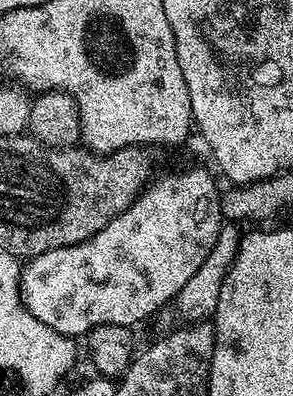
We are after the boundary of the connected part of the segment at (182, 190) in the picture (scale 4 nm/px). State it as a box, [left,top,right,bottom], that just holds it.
[21,168,223,338]

